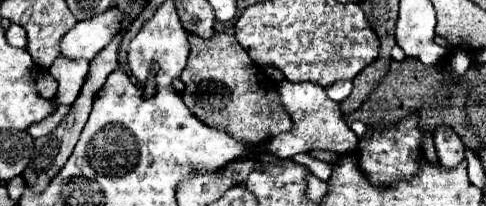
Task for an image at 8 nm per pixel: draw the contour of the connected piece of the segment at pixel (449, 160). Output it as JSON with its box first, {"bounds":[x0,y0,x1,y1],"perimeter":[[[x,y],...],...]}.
{"bounds":[434,129,466,169],"perimeter":[[[436,129],[434,145],[436,145],[436,153],[442,167],[452,169],[462,161],[466,161],[464,143],[460,141],[460,137],[456,137],[456,133],[452,133],[452,129]]]}

